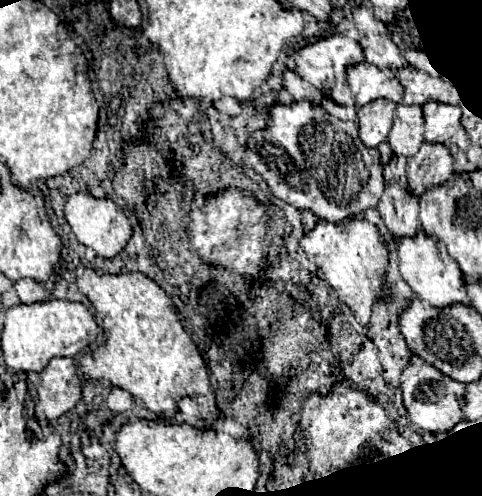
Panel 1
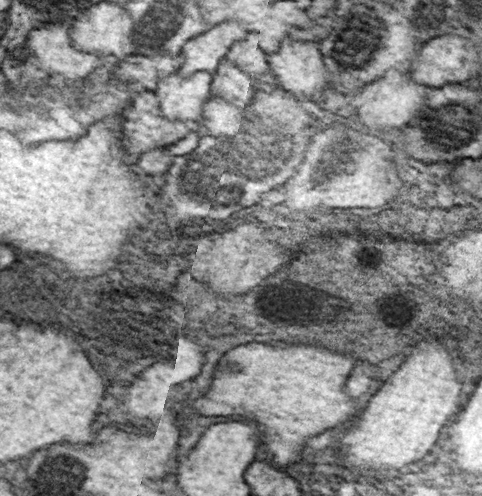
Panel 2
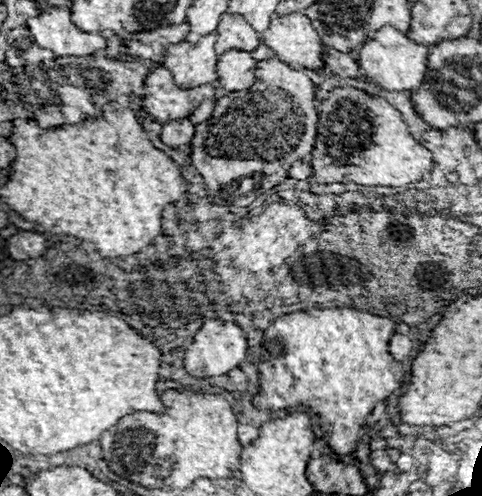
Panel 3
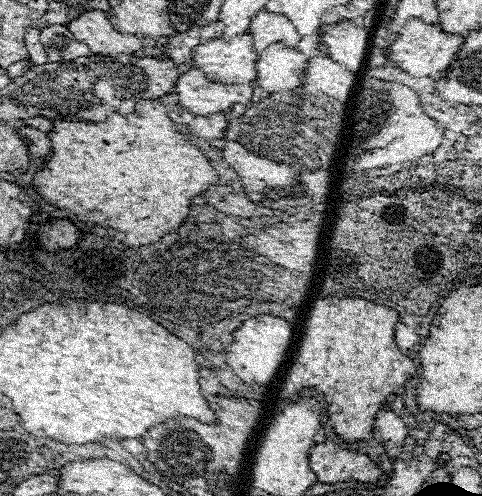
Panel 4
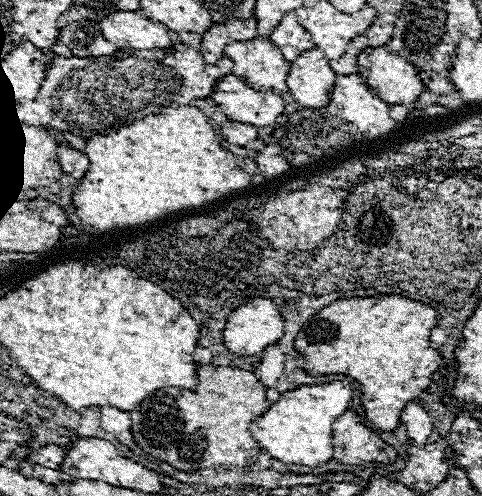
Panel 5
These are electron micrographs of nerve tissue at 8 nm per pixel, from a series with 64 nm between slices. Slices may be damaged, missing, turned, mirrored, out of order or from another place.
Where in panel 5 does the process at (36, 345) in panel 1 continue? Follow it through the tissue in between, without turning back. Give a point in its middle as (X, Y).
(298, 428)

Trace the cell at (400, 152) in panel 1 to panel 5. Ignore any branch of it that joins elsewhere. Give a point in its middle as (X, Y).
(291, 40)

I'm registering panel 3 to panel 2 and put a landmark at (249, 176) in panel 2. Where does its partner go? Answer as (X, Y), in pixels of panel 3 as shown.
(266, 158)

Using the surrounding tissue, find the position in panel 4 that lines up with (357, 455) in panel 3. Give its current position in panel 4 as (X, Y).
(366, 444)

